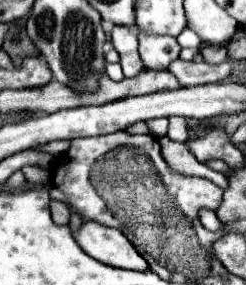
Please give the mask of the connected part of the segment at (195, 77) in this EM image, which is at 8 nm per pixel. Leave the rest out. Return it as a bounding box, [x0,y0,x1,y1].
[168,58,230,86]

